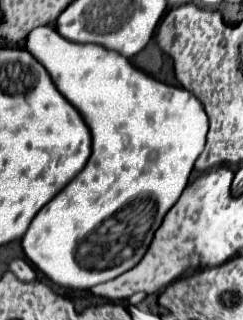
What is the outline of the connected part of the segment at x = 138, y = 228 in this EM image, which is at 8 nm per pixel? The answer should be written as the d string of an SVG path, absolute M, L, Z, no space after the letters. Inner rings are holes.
M35 27L27 35L27 51L33 53L33 57L39 63L45 65L57 91L81 113L85 125L91 131L93 153L91 153L85 169L61 193L57 193L57 197L51 199L39 211L39 215L35 215L27 233L21 239L21 247L23 247L25 257L41 273L45 273L55 285L89 291L93 285L115 279L117 275L121 275L123 271L127 271L139 263L139 259L143 257L143 253L155 233L153 227L157 229L161 225L165 213L175 205L175 201L183 193L183 189L189 181L189 173L193 171L195 159L201 155L201 151L205 147L205 135L209 129L207 115L203 111L203 105L189 91L159 83L150 75L145 75L143 71L135 69L129 63L129 59L125 59L117 51L103 49L101 45L95 45L95 43L67 41L53 27ZM127 205L133 205L133 243L131 243L133 253L131 253L131 257L127 257L127 261L121 261L121 263L105 267L105 269L81 267L75 259L77 245L87 235L95 233L105 219L113 217L117 211L125 209Z

